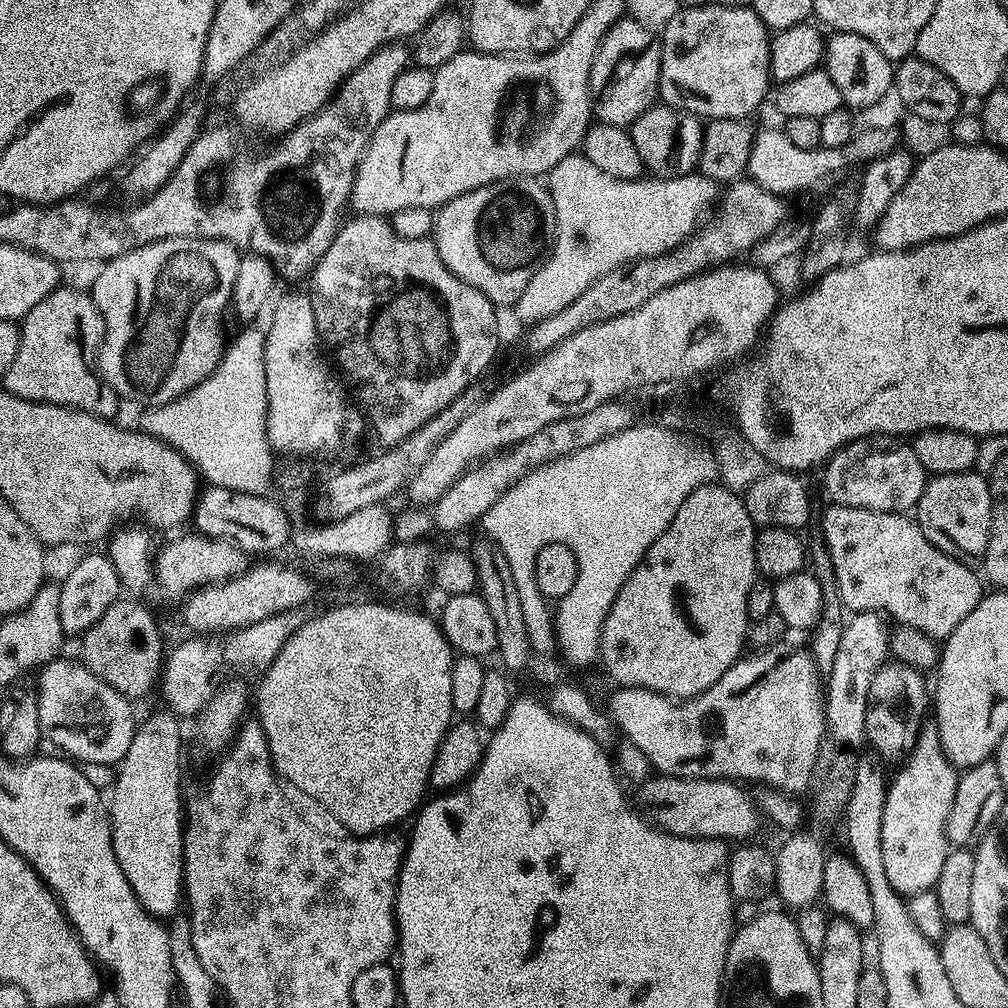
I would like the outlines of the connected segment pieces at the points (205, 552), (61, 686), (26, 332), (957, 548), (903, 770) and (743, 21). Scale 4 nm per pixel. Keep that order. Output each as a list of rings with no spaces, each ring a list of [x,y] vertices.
[[[180,536],[172,540],[154,556],[154,584],[164,596],[177,602],[192,595],[197,588],[207,584],[220,584],[223,580],[242,574],[250,566],[249,553],[244,552],[230,540],[219,540],[213,536]]]
[[[57,658],[39,669],[38,722],[42,736],[54,742],[65,757],[76,762],[119,765],[120,760],[130,750],[130,742],[136,733],[137,717],[132,717],[133,701],[123,696],[114,686],[102,682],[83,663]]]
[[[67,286],[56,288],[24,315],[19,330],[18,354],[14,354],[14,362],[10,362],[2,378],[3,391],[39,404],[77,408],[105,418],[116,416],[118,397],[104,382],[98,367],[98,353],[104,342],[104,319],[87,291],[79,292]]]
[[[975,470],[932,476],[924,485],[922,498],[914,509],[914,519],[922,534],[926,534],[926,538],[930,538],[930,542],[938,546],[938,550],[969,566],[983,561],[986,546],[990,542],[991,517],[988,481]]]
[[[935,726],[921,727],[916,745],[908,751],[897,768],[900,769],[897,770],[896,777],[887,781],[888,793],[882,814],[882,863],[886,865],[886,878],[890,878],[890,886],[894,886],[896,892],[907,898],[935,889],[938,874],[942,874],[946,854],[950,851],[948,811],[954,802],[958,769],[946,758]]]
[[[703,2],[692,7],[681,7],[666,22],[660,40],[660,91],[659,99],[667,107],[705,121],[718,118],[751,117],[752,111],[764,100],[772,80],[770,70],[770,29],[750,6],[726,6],[722,2]]]

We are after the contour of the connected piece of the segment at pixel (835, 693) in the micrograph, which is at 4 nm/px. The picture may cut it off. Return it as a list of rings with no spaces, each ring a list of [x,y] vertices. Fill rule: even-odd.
[[[880,612],[849,615],[841,627],[838,654],[834,654],[834,666],[826,674],[824,693],[824,723],[829,741],[833,740],[844,748],[856,748],[855,750],[865,747],[870,682],[874,680],[876,671],[889,659],[889,633],[889,621]]]

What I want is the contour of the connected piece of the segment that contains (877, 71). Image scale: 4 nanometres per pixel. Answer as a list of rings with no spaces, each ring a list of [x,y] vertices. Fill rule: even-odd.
[[[833,31],[831,35],[824,45],[822,67],[830,74],[830,78],[834,78],[834,86],[838,86],[841,101],[852,110],[874,107],[887,92],[889,95],[893,91],[893,61],[888,60],[886,54],[874,46],[874,42],[858,34]]]

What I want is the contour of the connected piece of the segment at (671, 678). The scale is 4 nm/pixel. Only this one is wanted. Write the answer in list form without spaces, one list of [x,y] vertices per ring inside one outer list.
[[[722,483],[703,484],[688,495],[686,502],[678,506],[678,514],[674,514],[674,522],[670,522],[670,526],[652,543],[650,550],[646,550],[638,566],[626,578],[622,590],[618,590],[618,598],[614,598],[614,606],[610,606],[610,614],[606,614],[606,622],[602,626],[600,635],[598,660],[601,665],[604,663],[609,678],[614,682],[613,685],[625,688],[648,688],[652,692],[661,692],[663,696],[673,698],[697,696],[710,686],[714,686],[714,682],[718,682],[718,678],[722,678],[722,674],[726,674],[726,670],[730,670],[730,666],[741,659],[745,651],[743,650],[744,640],[746,644],[750,636],[750,621],[746,614],[746,593],[758,578],[754,558],[757,531],[750,514],[746,514],[743,499],[737,493],[724,487]]]

